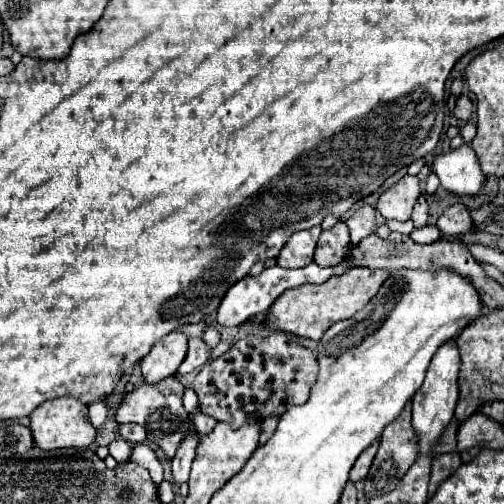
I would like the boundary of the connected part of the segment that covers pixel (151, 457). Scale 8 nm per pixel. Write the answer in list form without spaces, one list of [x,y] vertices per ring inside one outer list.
[[[142,444],[142,446],[134,446],[130,462],[148,468],[148,472],[150,472],[154,484],[160,484],[160,482],[162,482],[162,472],[164,472],[164,470],[162,470],[162,464],[160,464],[156,452],[154,452],[150,446],[146,446],[146,444]]]

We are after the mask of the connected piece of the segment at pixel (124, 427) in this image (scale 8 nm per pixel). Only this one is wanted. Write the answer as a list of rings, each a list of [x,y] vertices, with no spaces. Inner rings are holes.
[[[120,424],[120,436],[132,444],[140,444],[146,440],[146,430],[138,424]]]

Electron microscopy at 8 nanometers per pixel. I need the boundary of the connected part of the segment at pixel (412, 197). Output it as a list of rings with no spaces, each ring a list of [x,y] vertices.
[[[406,174],[400,182],[396,182],[380,196],[376,210],[384,218],[396,218],[400,222],[406,222],[410,220],[418,198],[420,198],[420,180],[416,176]]]

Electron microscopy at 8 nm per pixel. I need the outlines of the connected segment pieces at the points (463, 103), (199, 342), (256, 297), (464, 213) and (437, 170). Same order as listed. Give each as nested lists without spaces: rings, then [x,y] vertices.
[[[460,96],[456,106],[454,106],[454,116],[462,122],[468,122],[474,114],[474,102],[468,98],[468,96]]]
[[[190,338],[188,354],[178,368],[178,374],[184,376],[184,374],[190,374],[190,372],[196,372],[200,366],[204,366],[210,360],[210,356],[212,356],[212,350],[202,338]]]
[[[346,260],[346,262],[342,262],[338,266],[332,266],[332,268],[320,268],[318,264],[312,262],[312,264],[308,264],[304,268],[298,268],[298,270],[288,270],[288,268],[274,266],[274,268],[266,268],[256,278],[254,276],[246,276],[246,278],[242,278],[242,282],[236,282],[236,286],[232,286],[226,292],[226,298],[222,298],[220,308],[218,308],[218,324],[230,326],[230,328],[240,326],[242,322],[250,320],[252,316],[266,312],[282,292],[286,292],[290,288],[296,288],[296,286],[302,286],[302,284],[322,284],[322,282],[334,278],[334,276],[346,274],[350,268],[352,268],[350,260]]]
[[[454,204],[438,218],[436,226],[442,234],[468,234],[474,222],[464,204]]]
[[[462,144],[456,150],[448,150],[436,156],[432,162],[434,174],[440,178],[442,188],[456,194],[478,194],[484,186],[484,174],[480,170],[474,150]]]

